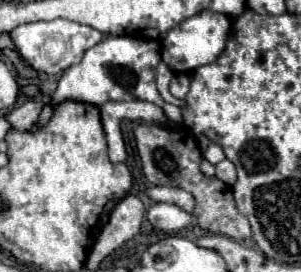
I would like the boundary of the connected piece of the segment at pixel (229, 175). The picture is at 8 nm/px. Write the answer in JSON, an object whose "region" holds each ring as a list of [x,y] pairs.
{"region":[[[229,160],[219,162],[215,168],[217,168],[217,178],[219,178],[221,182],[225,182],[227,186],[233,186],[233,184],[235,184],[237,172],[235,172],[235,166],[233,166]]]}

